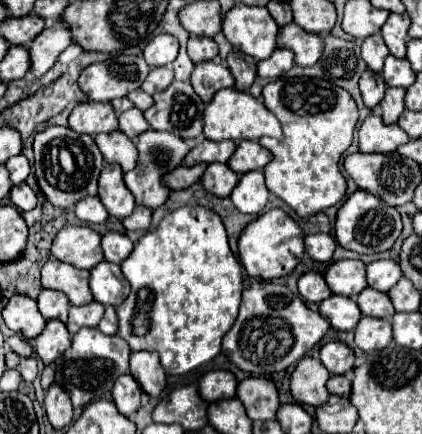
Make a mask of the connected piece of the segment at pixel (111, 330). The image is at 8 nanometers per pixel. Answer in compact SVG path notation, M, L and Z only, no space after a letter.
M112 306L106 308L98 328L104 332L104 334L116 334L118 332L118 318L116 318L116 310Z

